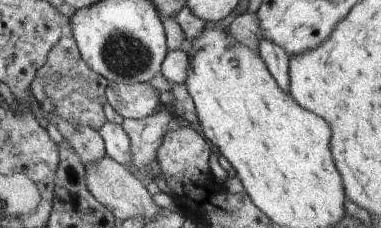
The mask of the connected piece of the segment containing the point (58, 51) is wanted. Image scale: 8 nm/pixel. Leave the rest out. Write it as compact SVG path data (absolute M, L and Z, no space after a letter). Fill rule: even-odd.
M63 36L59 43L48 53L47 61L37 70L30 90L41 108L47 114L57 115L70 123L99 131L107 122L103 106L109 81L97 75L82 60L77 44L71 36Z

